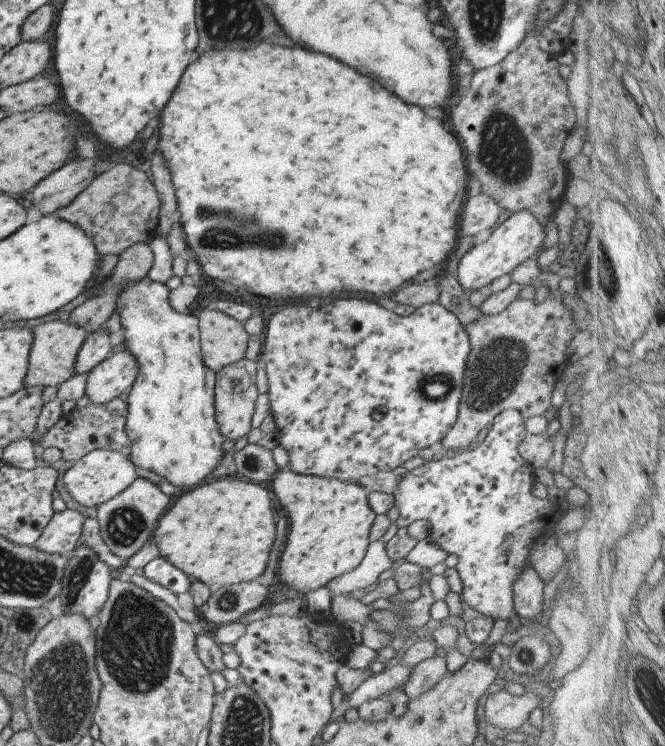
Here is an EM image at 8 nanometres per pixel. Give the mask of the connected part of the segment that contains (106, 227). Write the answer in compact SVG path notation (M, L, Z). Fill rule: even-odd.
M118 163L92 179L68 206L56 210L55 214L66 222L78 224L103 257L123 253L136 243L151 241L157 235L161 204L155 184L148 174L131 164Z

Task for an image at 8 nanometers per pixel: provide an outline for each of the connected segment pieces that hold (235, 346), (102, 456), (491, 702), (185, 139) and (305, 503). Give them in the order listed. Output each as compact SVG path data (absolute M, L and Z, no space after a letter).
M214 307L199 308L196 315L201 328L201 354L208 368L217 373L245 358L249 337L245 325Z
M98 449L85 454L75 462L72 468L67 470L64 484L76 502L88 507L97 507L103 502L112 500L117 494L128 488L136 477L138 477L137 466L129 456L118 451Z
M503 688L491 693L484 703L484 718L502 730L519 730L527 722L530 712L542 705L539 694L528 692L522 696L510 696Z
M270 44L248 48L248 52L212 50L202 53L195 62L188 65L172 96L174 102L170 98L158 118L157 149L164 156L175 188L178 211L181 214L179 229L186 246L196 254L196 261L205 276L230 282L240 290L244 288L254 296L268 300L296 300L304 296L328 298L352 292L383 294L385 297L389 294L391 297L402 284L410 282L418 274L423 274L428 269L442 270L444 263L447 263L446 258L456 242L459 242L458 214L464 204L468 174L464 166L463 148L458 139L436 118L426 116L420 106L404 104L392 92L384 90L378 82L374 82L372 86L372 78L360 76L350 66L326 54Z
M288 467L280 469L278 474L270 481L270 486L276 498L283 507L287 521L290 523L286 547L282 553L279 564L278 580L288 590L294 590L298 597L305 598L310 591L326 586L332 578L352 572L366 554L369 532L377 517L368 504L369 492L352 481L342 482L335 478L318 478L317 476L302 476L292 472Z

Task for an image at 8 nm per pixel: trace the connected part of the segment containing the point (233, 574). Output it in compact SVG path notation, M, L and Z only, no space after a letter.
M218 478L184 492L160 516L153 532L160 557L208 586L238 584L262 576L276 540L270 492L248 479Z

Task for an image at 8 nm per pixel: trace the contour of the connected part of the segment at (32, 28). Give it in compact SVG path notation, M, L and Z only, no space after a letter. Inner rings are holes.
M48 2L32 12L20 28L22 41L52 42L57 17L58 13L54 11L52 2Z

